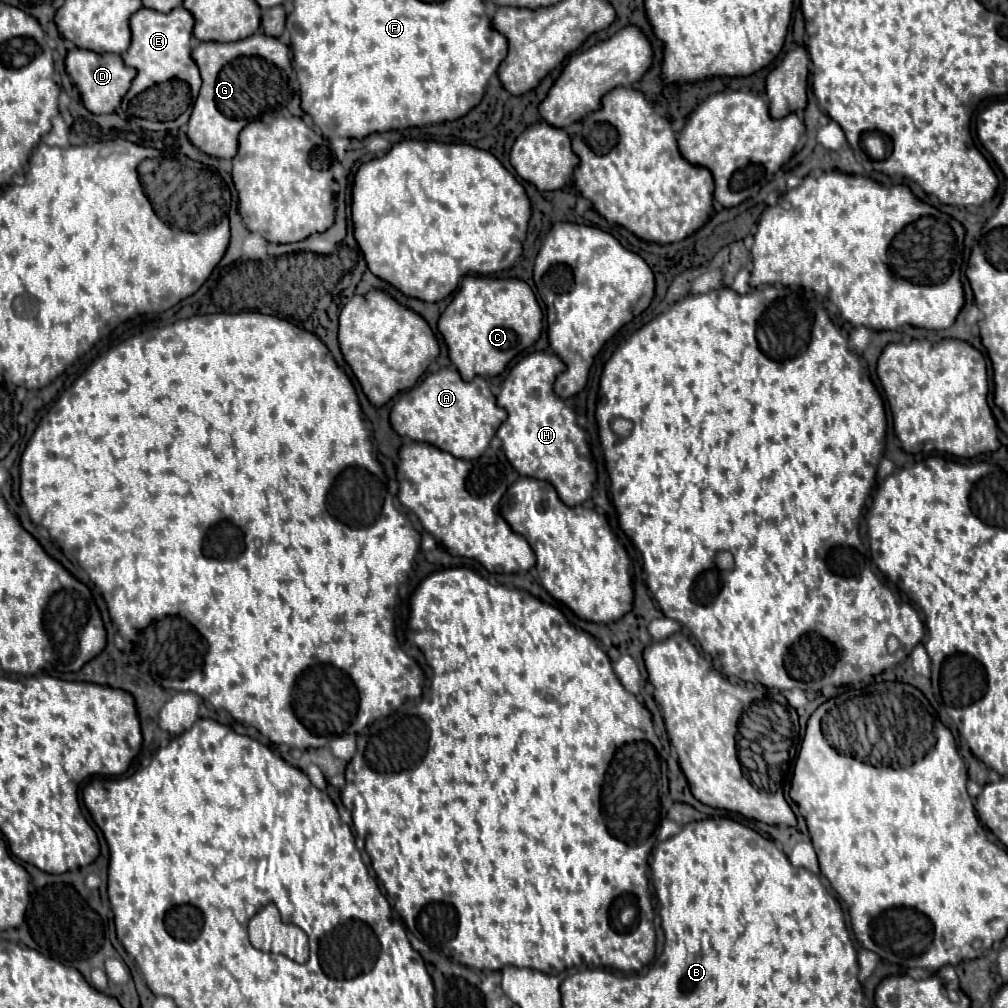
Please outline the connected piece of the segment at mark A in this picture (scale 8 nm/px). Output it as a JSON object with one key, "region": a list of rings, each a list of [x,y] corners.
{"region":[[[444,367],[424,377],[420,385],[402,393],[390,411],[390,423],[400,437],[432,443],[442,451],[460,455],[460,459],[476,459],[476,455],[482,455],[504,419],[506,411],[496,405],[496,397],[486,379],[474,377],[466,383],[456,367]]]}

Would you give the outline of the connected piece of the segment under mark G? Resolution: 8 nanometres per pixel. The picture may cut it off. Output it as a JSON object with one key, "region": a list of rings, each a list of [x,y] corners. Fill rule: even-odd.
{"region":[[[262,31],[234,43],[196,41],[192,57],[200,67],[202,89],[188,121],[188,137],[212,157],[232,159],[238,153],[238,133],[252,119],[272,121],[298,93],[290,47]]]}

